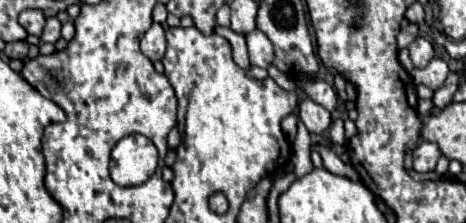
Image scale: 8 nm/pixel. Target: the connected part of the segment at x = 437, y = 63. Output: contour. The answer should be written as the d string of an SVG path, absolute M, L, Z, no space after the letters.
M433 58L433 60L429 62L429 66L425 66L425 68L421 68L421 70L415 68L415 70L411 72L411 78L413 78L415 84L425 84L427 88L437 90L437 88L445 82L447 74L449 74L447 62L445 62L443 58Z

